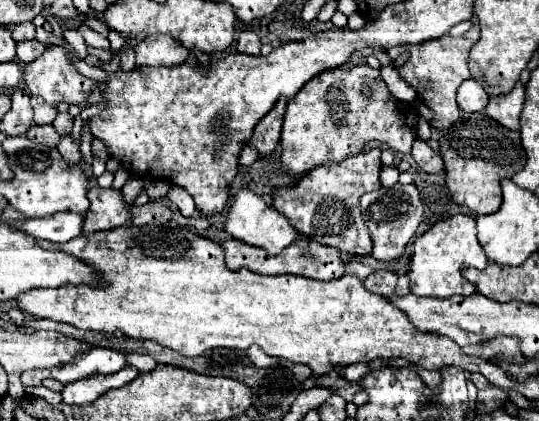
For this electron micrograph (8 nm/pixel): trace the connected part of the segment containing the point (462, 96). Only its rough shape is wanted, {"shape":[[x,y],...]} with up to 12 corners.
{"shape":[[476,80],[458,88],[460,110],[472,114],[486,108],[488,94]]}

